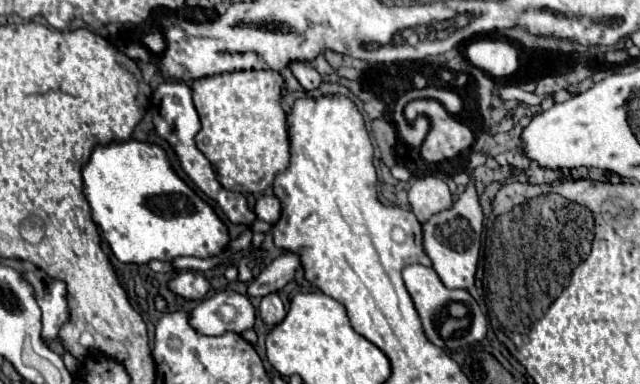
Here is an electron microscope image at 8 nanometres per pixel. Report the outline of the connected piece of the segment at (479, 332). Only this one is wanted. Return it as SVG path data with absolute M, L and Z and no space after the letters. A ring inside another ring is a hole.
M409 265L403 269L403 281L405 287L415 303L415 309L423 321L423 329L427 339L443 349L459 349L471 343L477 343L481 339L485 339L487 333L487 317L481 313L477 301L463 289L447 289L439 275L435 273L433 267L425 267L425 265ZM451 303L461 303L465 305L465 317L459 315L447 315Z

